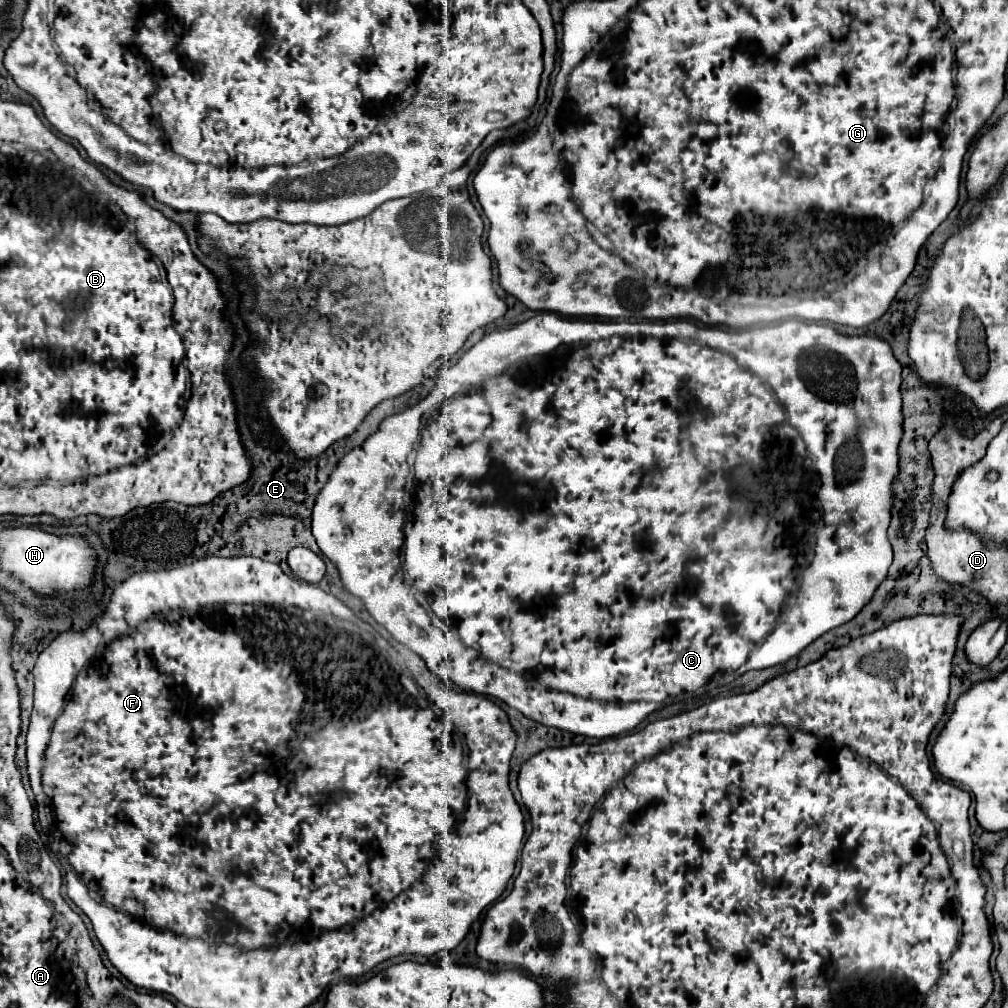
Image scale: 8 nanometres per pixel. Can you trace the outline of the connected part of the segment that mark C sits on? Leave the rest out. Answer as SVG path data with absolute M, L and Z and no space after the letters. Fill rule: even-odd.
M538 312L538 313L536 313L536 315L535 315L535 316L533 316L533 318L529 318L529 320L527 320L527 322L521 322L521 324L515 324L515 326L513 326L513 328L507 328L507 330L495 330L495 332L491 332L491 334L487 334L487 336L485 336L485 338L483 338L483 340L479 340L479 342L477 342L477 344L475 344L475 346L473 346L473 348L471 348L471 350L469 350L469 352L465 352L465 354L463 354L463 358L461 358L461 360L459 360L459 362L457 362L457 364L453 364L453 366L449 366L449 368L443 368L443 370L441 370L441 372L439 372L439 378L437 378L437 386L435 386L435 390L433 390L433 392L431 392L431 394L429 394L429 396L427 396L427 398L425 398L425 400L421 400L421 402L419 402L419 404L415 404L415 406L409 406L409 408L405 408L405 410L403 410L403 412L399 412L399 414L393 414L393 416L389 416L389 418L385 418L385 420L384 420L384 421L383 421L383 422L382 422L382 423L381 423L381 424L380 424L380 426L379 426L379 428L378 428L378 430L377 430L377 432L373 432L373 434L371 434L371 436L369 436L369 438L367 438L367 440L365 440L365 442L363 442L363 444L361 444L361 446L357 446L357 448L353 448L353 450L351 450L351 452L347 452L347 454L345 454L345 456L343 456L343 458L341 458L341 460L339 460L339 464L337 464L337 466L335 466L335 470L333 470L333 472L331 472L331 478L329 478L329 480L327 480L327 484L325 484L325 486L323 486L323 490L321 490L321 492L319 492L319 494L317 494L317 502L315 502L315 508L313 508L313 536L315 536L315 540L317 540L317 544L319 544L319 548L321 548L321 552L323 552L323 554L325 554L325 556L327 556L327 558L329 558L329 560L331 560L331 562L333 562L333 564L335 564L335 566L337 566L337 570L339 570L339 574L341 574L341 582L343 582L343 586L345 586L345 588L347 588L347 590L349 590L349 594L351 594L351 596L353 596L353 598L355 598L355 600L357 600L357 602L355 602L355 606L357 606L357 604L359 604L359 616L357 616L357 620L359 620L359 626L361 626L361 628L371 628L371 630L372 630L372 629L373 629L373 632L374 632L374 631L376 631L376 630L375 630L375 629L374 629L374 628L373 628L373 627L372 627L372 626L373 626L373 625L372 625L372 624L369 624L369 622L365 622L365 620L369 620L369 616L371 616L371 620L375 620L375 622L377 622L377 623L379 623L379 624L381 624L381 630L377 630L377 632L375 632L375 634L377 634L377 636L381 636L381 638L383 638L383 640L387 640L387 638L385 638L385 636L387 636L387 634L389 634L389 636L392 636L392 637L393 637L393 638L394 638L394 640L391 640L391 641L390 641L390 640L389 640L389 641L388 641L388 640L387 640L387 642L389 642L389 646L391 646L391 650L389 650L389 652L391 652L391 654L393 654L393 658L395 658L395 656L398 656L398 654L397 654L397 653L398 653L398 651L399 651L399 654L400 654L400 655L399 655L399 656L405 656L405 655L408 655L408 654L409 654L409 653L408 653L408 652L414 652L414 666L410 666L410 664L412 664L412 663L408 663L408 666L407 666L407 669L408 669L408 670L409 670L409 672L410 672L410 674L411 674L411 677L412 677L412 678L413 678L413 680L414 680L414 681L415 681L415 682L416 682L416 683L417 683L417 684L419 684L419 682L417 682L417 680L419 680L419 678L429 678L429 676L431 676L431 678L433 678L433 676L437 676L437 678L439 678L439 680L441 680L441 682L445 682L445 675L447 675L447 678L449 678L449 680L453 680L453 682L455 682L455 684L457 684L457 686L461 686L461 688L463 688L463 690L471 690L471 692L477 692L477 694L483 694L483 696L493 696L493 698L499 698L499 700L503 700L503 702L505 702L505 704L509 704L509 706L511 706L511 708L517 708L517 710L519 710L519 712L523 712L523 714L527 714L527 718L531 718L531 720L535 720L535 722L543 722L543 724L545 724L545 726L555 726L555 728L559 728L559 730L565 730L565 732L573 732L573 734L581 734L581 736L591 736L591 738L607 738L607 736L617 736L617 734L621 734L621 732L627 732L627 730L633 730L633 728L635 728L635 726L637 726L637 724L639 724L639 722L641 722L641 720L643 720L643 718L647 718L647 717L648 717L648 716L649 716L649 715L650 715L650 714L651 714L651 713L653 713L653 712L654 712L654 711L656 711L656 710L659 710L659 709L661 709L661 708L662 708L662 707L663 707L663 706L664 706L664 705L666 705L666 704L667 704L667 703L668 703L668 702L669 702L669 700L670 700L670 699L671 699L671 698L672 698L672 701L673 701L673 702L675 702L675 698L676 698L676 697L677 697L677 696L679 696L679 695L681 695L681 694L685 694L685 693L690 693L690 694L691 694L691 693L695 693L695 690L697 690L697 688L701 688L701 686L703 686L703 684L705 684L705 682L707 682L707 680L709 680L709 678L711 678L711 676L713 676L713 674L715 674L715 672L719 672L719 670L737 670L737 668L739 668L739 666L741 666L741 664L743 664L743 662L745 662L745 660L747 660L747 662L745 662L745 664L743 664L743 666L741 666L741 668L739 668L739 670L737 670L737 676L739 676L739 674L743 674L743 672L747 672L747 670L763 670L763 668L769 668L769 666L777 666L777 664L783 664L783 662L787 662L787 660L791 660L791 658L795 658L795 656L799 656L799 654L801 654L801 652L803 652L803 650L805 650L805 648L807 648L807 646L809 646L809 644L811 644L811 642L815 642L815 640L817 640L817 638L819 638L819 636L823 636L823 634L825 634L825 632L829 632L829 630L831 630L831 628L837 628L837 626L841 626L841 624L845 624L845 622L849 622L849 620L851 620L851 618L855 618L855 616L857 616L857 614L859 614L859 612L861 612L861 610L863 610L863 606L865 606L865 604L867 604L867 602L869 602L869 600L871 600L871 598L873 598L873 594L875 594L875 590L877 590L877 588L879 588L879 584L881 584L881 582L883 582L883 578L885 578L885 574L887 574L887 570L889 570L889 566L891 566L891 560L893 560L893 550L891 550L891 544L889 544L889 536L887 536L887 530L889 530L889 524L891 524L891 508L893 508L893 482L895 482L895 480L897 480L897 476L899 476L899 442L901 442L901 438L903 438L903 412L901 412L901 392L899 392L899 386L901 386L901 364L899 364L899 362L897 362L897 360L895 360L895 356L893 356L893 352L891 352L891 346L889 346L889 344L887 344L887 342L885 342L885 340L877 340L877 338L871 338L871 336L847 336L847 334L841 334L841 332L837 332L837 330L835 330L835 328L831 328L831 326L827 326L827 324L815 324L815 322L801 322L801 320L785 320L785 322L779 322L779 324L775 324L775 326L761 326L761 328L745 328L745 330L723 330L723 328L711 328L711 326L709 326L709 328L705 328L705 326L697 326L697 323L695 323L695 322L693 322L693 320L690 320L690 319L675 319L675 320L669 320L669 321L649 321L649 320L645 320L645 321L642 321L642 322L633 322L633 323L631 323L631 322L629 322L629 321L621 321L621 322L600 322L600 320L599 320L599 319L588 319L588 318L575 318L575 317L566 317L566 316L559 316L559 314L555 314L555 313L554 313L554 312ZM613 336L625 336L625 337L635 337L635 336L647 336L647 337L654 337L654 338L639 338L639 342L627 342L627 338L619 338L619 340L611 340L611 338L613 338ZM561 384L565 384L565 386L567 386L567 390L569 390L569 394L571 394L571 396L565 396L565 394L563 394L563 398L561 398L561 396L559 396L559 394L557 394L557 388L559 388L559 386L561 386ZM443 402L445 402L445 410L443 410L443 408L441 408L441 414L439 414L439 416L437 416L437 418L435 418L435 420L433 420L433 422L431 422L431 424L429 424L429 426L427 426L427 428L425 428L425 430L423 430L423 436L421 436L421 438L423 438L423 482L419 482L419 486L415 486L415 489L413 489L413 490L412 490L412 491L410 491L410 490L405 490L405 480L407 480L407 479L413 479L413 476L411 476L411 474L415 474L415 460L417 460L417 458L407 458L407 456L409 456L409 452L412 452L412 450L413 450L413 448L414 448L414 444L415 444L415 440L417 440L417 439L418 439L418 436L419 436L419 435L420 435L420 430L421 430L421 426L422 426L422 425L423 425L423 426L424 426L424 424L425 424L425 422L426 422L426 421L427 421L427 419L429 419L429 418L430 418L430 416L431 416L431 414L432 414L432 413L433 413L433 412L434 412L434 411L436 411L436 410L437 410L437 409L438 409L438 408L439 408L439 407L440 407L440 406L441 406L441 404L443 404ZM787 450L791 450L791 458L787 458L787 460L783 460L783 478L775 478L775 482L759 482L759 480L757 480L757 478L755 478L755 476L761 476L761 478L765 478L765 474L763 474L763 466L767 466L767 458L769 458L769 460L775 460L775 462L777 462L777 458L779 458L779 454L781 454L781 456L787 456ZM806 460L807 460L807 461L808 461L808 462L809 462L809 463L808 463L808 465L807 465L807 466L811 466L811 467L812 467L812 468L811 468L811 469L812 469L812 470L813 470L813 471L815 471L815 472L816 472L816 473L818 473L818 475L819 475L819 478L821 478L821 488L819 488L819 491L818 491L818 494L815 494L815 492L807 492L807 490L809 490L809 488L811 488L811 486L809 486L809 484L813 484L813 472L811 472L811 470L806 470ZM747 464L751 464L751 466L757 466L757 470L761 470L761 472L759 472L759 474L755 474L755 476L751 476L751 478L747 478L747 488L745 488L745 490L737 490L737 486L739 486L739 488L741 488L741 480L743 480L743 478L731 478L731 480L733 480L733 482L731 482L731 480L729 480L729 478L727 478L727 482L725 482L725 476L726 476L726 477L729 477L729 475L730 475L730 474L731 474L731 472L733 472L733 470L737 470L737 468L739 468L739 466L747 466ZM499 475L515 475L515 482L523 482L523 483L517 483L517 484L515 484L515 485L514 485L514 488L513 488L513 490L511 490L511 486L507 486L507 494L502 494L502 493L501 493L501 492L502 492L502 491L503 491L503 490L502 490L502 489L503 489L503 484L504 484L504 482L503 482L503 481L506 481L506 479L505 479L505 480L504 480L504 478L502 478L502 480L501 480L501 479L500 479L500 480L499 480ZM803 494L805 494L805 512L803 512L803 514L805 514L805 526L803 526L803 522L795 522L795 516L797 516L797 518L799 518L799 502L803 502L803 498L801 498L801 496L803 496ZM819 502L821 502L821 506L823 506L823 524L821 524L821 526L819 526L819 528L817 528L817 532L815 532L815 558L813 558L813 562L811 562L811 566L809 566L809 568L807 568L807 570L805 570L805 572L803 572L803 580L801 580L801 586L799 586L799 592L797 592L797 598L795 598L795 606L793 606L793 607L791 607L791 608L790 608L790 609L788 609L788 610L786 610L786 611L785 611L785 612L784 612L784 613L783 613L783 617L782 617L782 618L781 618L781 619L780 619L780 622L779 622L779 626L775 626L775 624L777 624L777 618L779 618L779 610L781 610L781 608L783 608L783 606L785 606L785 602L787 602L787 598L789 598L789 592L793 592L793 590L795 590L795 586L797 586L797 574L801 574L801 568L803 568L803 560L807 560L807 556L809 556L809 552L811 552L811 548L809 548L809 546L811 546L811 542L813 542L813 540L811 540L811 538L809 538L809 536L813 536L813 533L814 533L814 531L815 531L815 527L816 527L816 526L817 526L817 524L819 524L819 520L821 520L821 510L819 510ZM533 668L541 668L541 672L545 672L545 678L549 678L549 672L551 672L551 682L549 682L549 684L551 684L551 686L553 686L553 688L561 688L561 690L565 690L565 692L567 692L567 694L563 694L563 692L559 692L559 690L551 690L551 688L543 688L543 686L533 686L533 684L529 684L529 682L527 682L527 680L525 680L525 678L523 678L523 676L521 676L521 674L525 674L525 672L529 672L529 670L533 670Z

